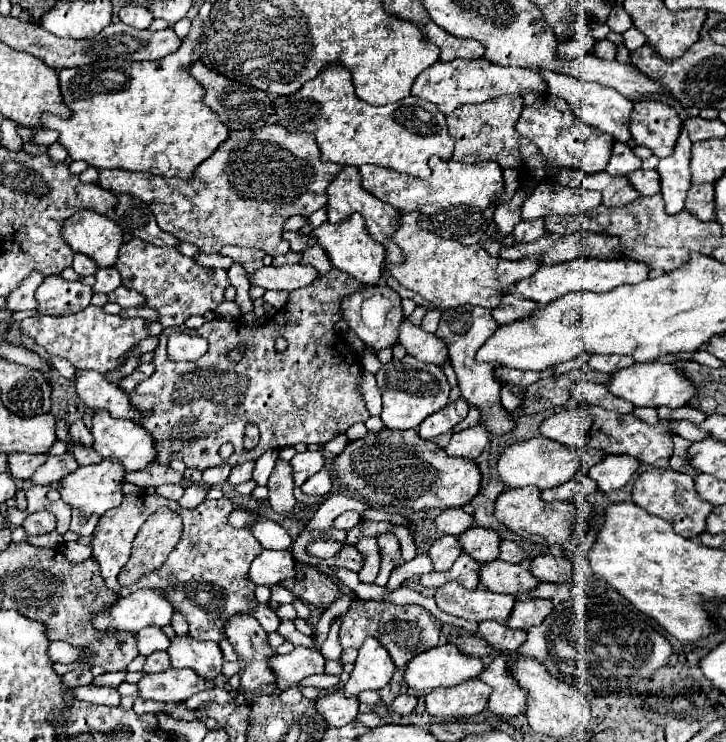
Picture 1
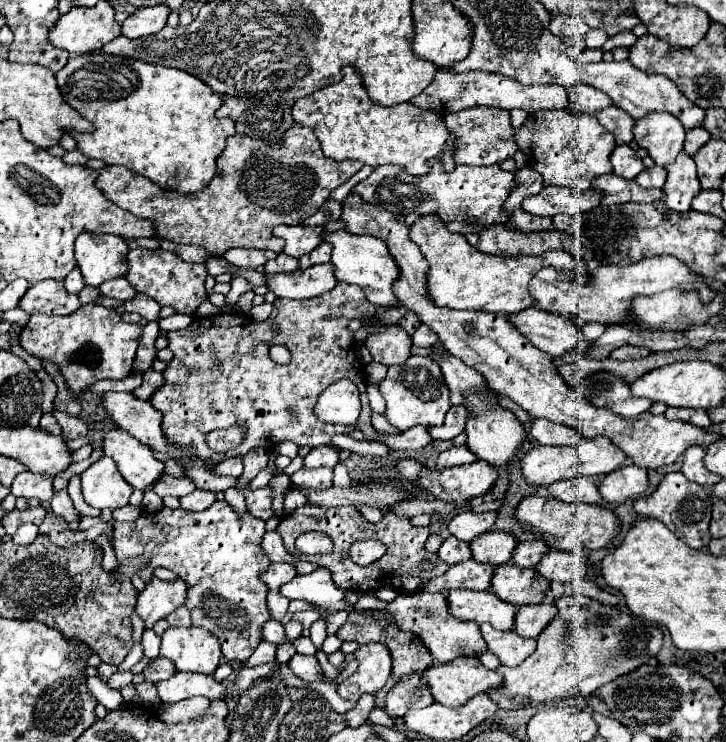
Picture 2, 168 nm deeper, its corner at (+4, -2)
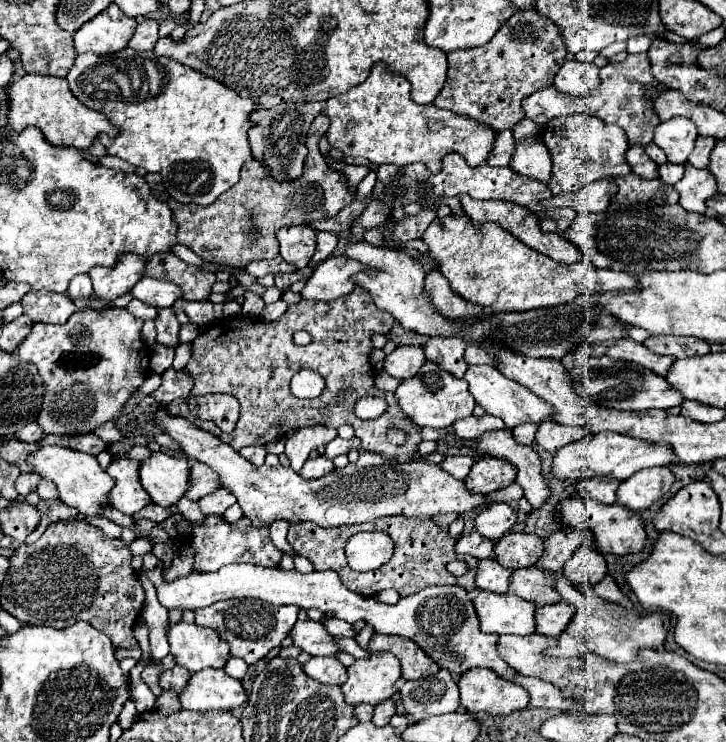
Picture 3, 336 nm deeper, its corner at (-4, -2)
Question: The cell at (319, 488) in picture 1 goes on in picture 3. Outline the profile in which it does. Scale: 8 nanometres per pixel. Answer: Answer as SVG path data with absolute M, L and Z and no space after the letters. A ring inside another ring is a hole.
M318 456L318 458L310 458L306 460L306 464L302 466L302 470L298 472L302 478L312 480L312 478L320 478L324 474L328 474L330 470L334 470L332 460L328 460L326 456Z

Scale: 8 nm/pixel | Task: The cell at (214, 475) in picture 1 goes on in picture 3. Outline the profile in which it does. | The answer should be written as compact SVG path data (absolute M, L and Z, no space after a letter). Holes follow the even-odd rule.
M242 448L240 450L240 454L248 460L248 462L252 462L254 466L262 466L264 464L264 458L266 458L266 448Z

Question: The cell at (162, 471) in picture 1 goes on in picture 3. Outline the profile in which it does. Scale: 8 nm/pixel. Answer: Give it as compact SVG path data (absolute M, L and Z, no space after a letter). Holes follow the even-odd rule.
M194 462L192 472L190 472L190 490L186 492L186 498L198 502L200 498L212 494L218 488L220 488L218 474L214 474L214 470L210 470L210 466L206 466L202 462Z

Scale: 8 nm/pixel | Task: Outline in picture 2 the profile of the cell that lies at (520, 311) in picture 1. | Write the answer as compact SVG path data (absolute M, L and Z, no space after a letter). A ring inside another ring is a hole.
M530 306L530 310L520 310L518 314L510 314L508 320L536 348L544 350L550 356L562 356L564 352L574 348L584 354L588 348L588 342L584 340L580 328L570 324L564 316L544 312L536 306Z

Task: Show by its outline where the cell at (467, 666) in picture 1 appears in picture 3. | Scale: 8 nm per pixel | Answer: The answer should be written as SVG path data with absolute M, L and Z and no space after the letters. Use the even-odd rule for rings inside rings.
M474 668L460 676L460 704L472 714L506 716L524 710L530 694L514 682L498 678L492 670Z

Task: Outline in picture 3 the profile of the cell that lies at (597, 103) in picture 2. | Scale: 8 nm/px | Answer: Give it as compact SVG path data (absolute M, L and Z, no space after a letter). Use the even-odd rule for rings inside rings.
M568 60L562 64L560 72L554 78L554 88L568 94L586 94L588 90L594 90L600 84L598 78L598 66L596 64L584 64L580 60Z

